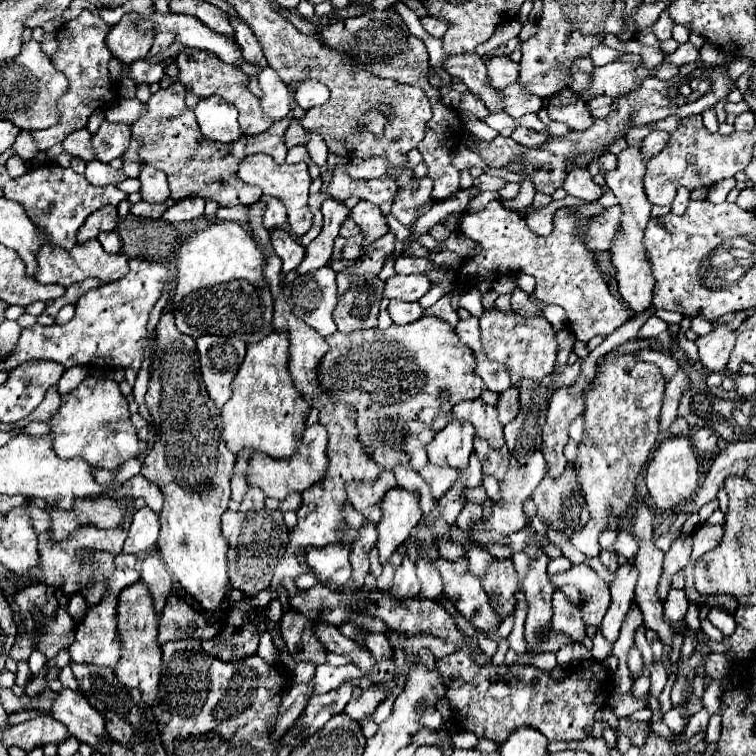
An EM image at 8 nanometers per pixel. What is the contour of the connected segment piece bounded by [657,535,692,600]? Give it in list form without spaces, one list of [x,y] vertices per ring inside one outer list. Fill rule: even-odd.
[[[680,535],[672,543],[670,551],[664,557],[664,571],[662,571],[662,579],[660,579],[657,587],[657,593],[661,600],[666,599],[671,589],[672,577],[688,565],[690,553],[692,553],[692,537],[690,535]]]

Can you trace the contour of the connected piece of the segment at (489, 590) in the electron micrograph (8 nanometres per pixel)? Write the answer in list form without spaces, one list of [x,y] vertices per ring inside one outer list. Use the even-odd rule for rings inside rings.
[[[494,559],[482,579],[482,589],[490,597],[492,609],[506,619],[516,609],[516,593],[520,589],[518,575],[510,559]]]

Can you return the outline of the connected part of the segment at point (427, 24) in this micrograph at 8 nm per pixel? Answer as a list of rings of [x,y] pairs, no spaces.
[[[432,15],[422,17],[420,23],[422,23],[422,27],[426,29],[426,33],[432,35],[432,37],[442,37],[442,35],[446,33],[446,23],[442,23],[440,19],[434,19]]]

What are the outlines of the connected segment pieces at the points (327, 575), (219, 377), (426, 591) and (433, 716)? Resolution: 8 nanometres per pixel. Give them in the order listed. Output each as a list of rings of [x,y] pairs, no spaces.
[[[342,543],[326,545],[320,549],[308,547],[306,549],[306,563],[308,563],[310,571],[314,573],[314,577],[318,579],[318,583],[346,585],[352,575],[348,555],[350,555],[350,547],[342,545]]]
[[[202,335],[196,339],[200,353],[200,371],[206,383],[208,395],[216,403],[218,409],[232,397],[232,379],[246,355],[246,345],[242,341]]]
[[[428,557],[420,559],[416,563],[416,569],[418,569],[418,579],[422,583],[422,589],[420,589],[418,597],[432,599],[432,601],[442,597],[442,579],[440,579],[438,571],[432,567],[432,561]]]
[[[428,707],[424,713],[422,713],[422,717],[420,717],[422,721],[422,727],[428,727],[428,729],[438,729],[440,727],[440,723],[442,723],[442,717],[440,717],[440,713],[436,711],[436,709],[432,709],[432,707]]]

